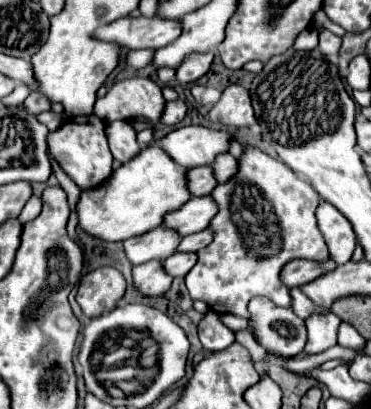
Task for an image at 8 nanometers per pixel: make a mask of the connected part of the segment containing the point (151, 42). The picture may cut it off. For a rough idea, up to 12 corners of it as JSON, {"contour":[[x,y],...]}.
{"contour":[[119,18],[95,38],[121,48],[163,48],[181,34],[181,20]]}

